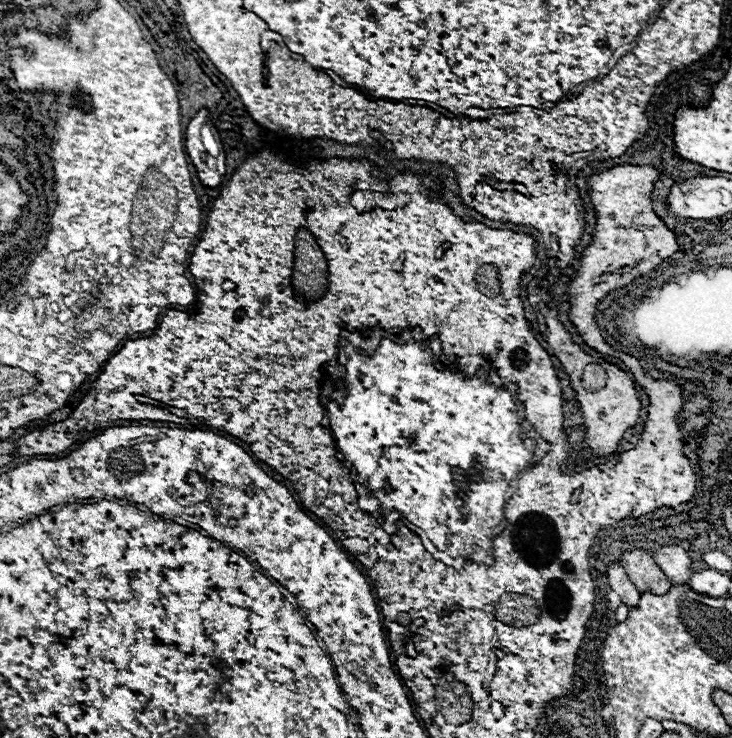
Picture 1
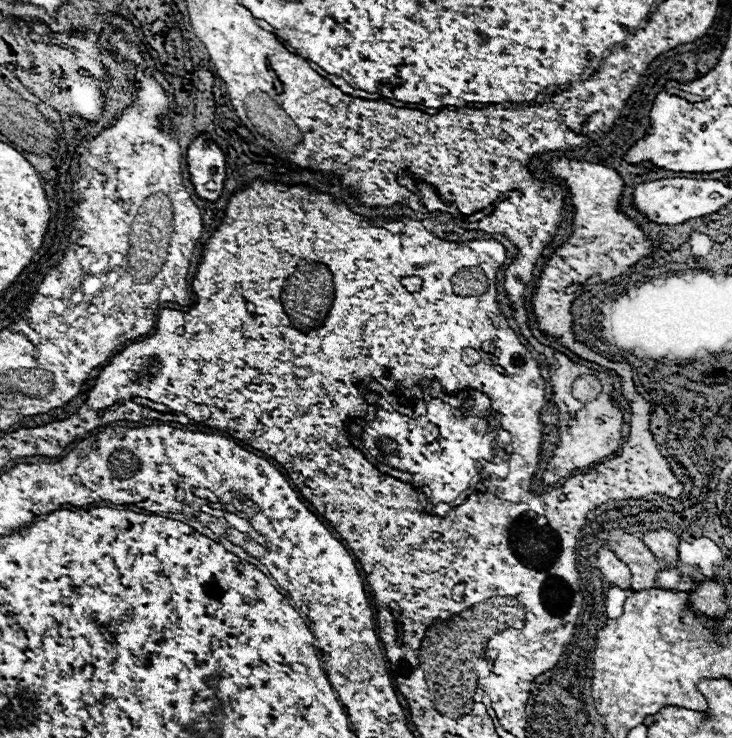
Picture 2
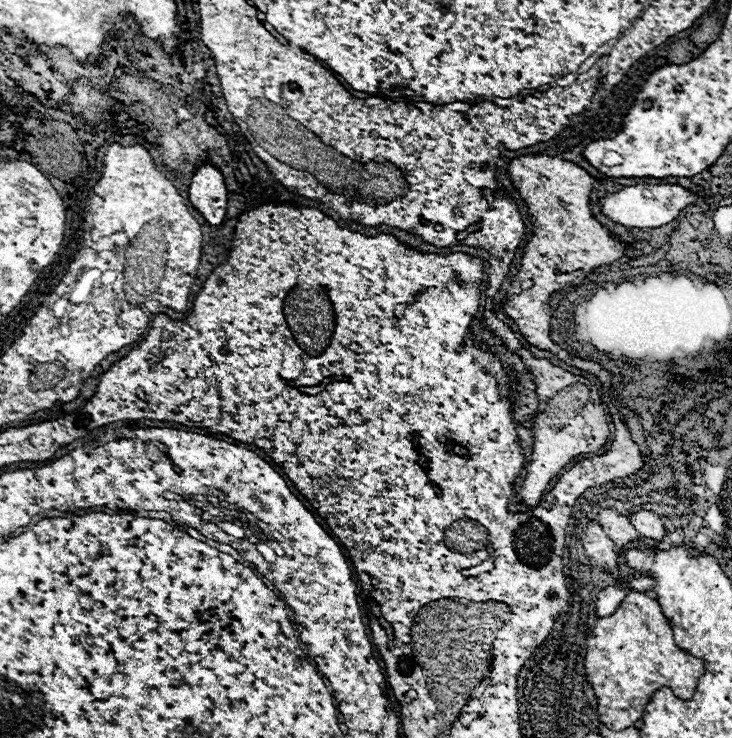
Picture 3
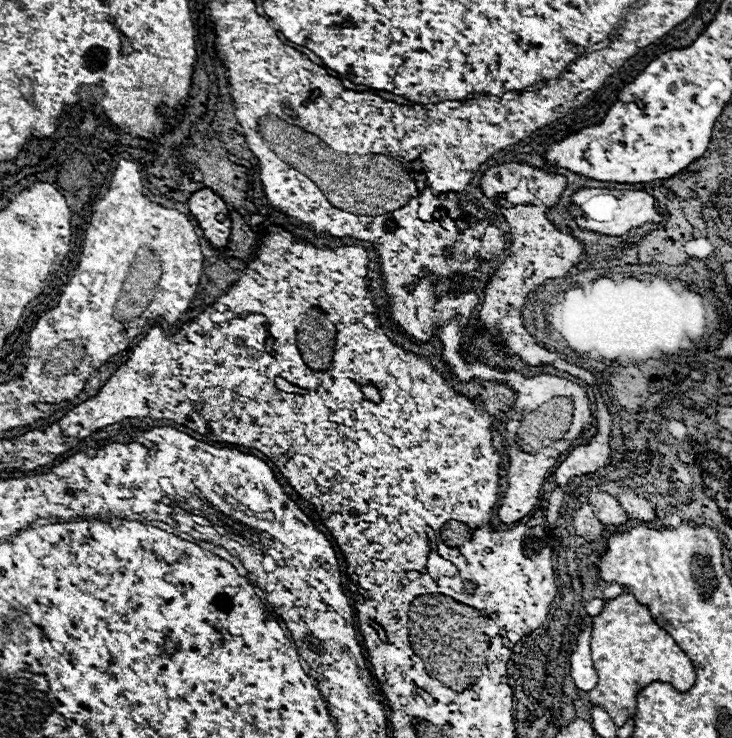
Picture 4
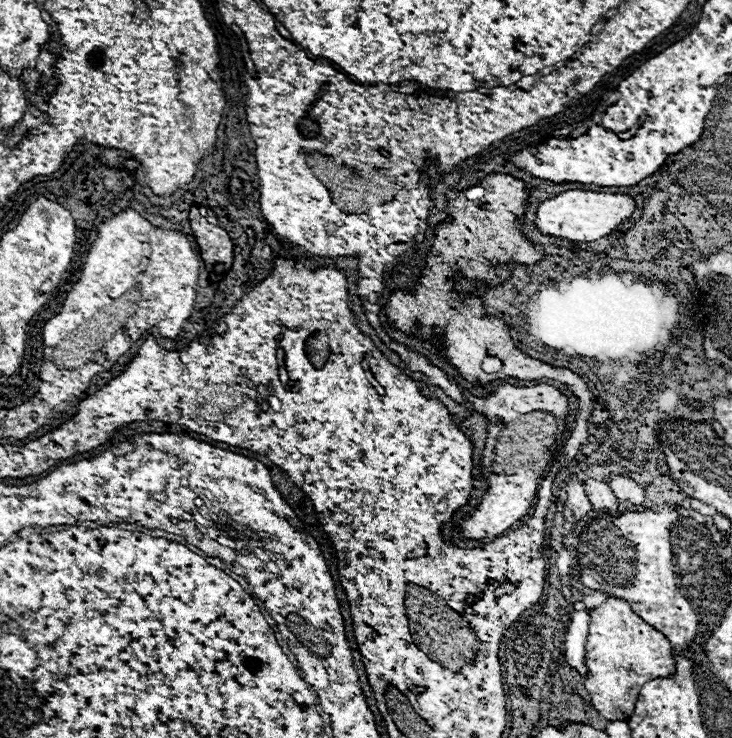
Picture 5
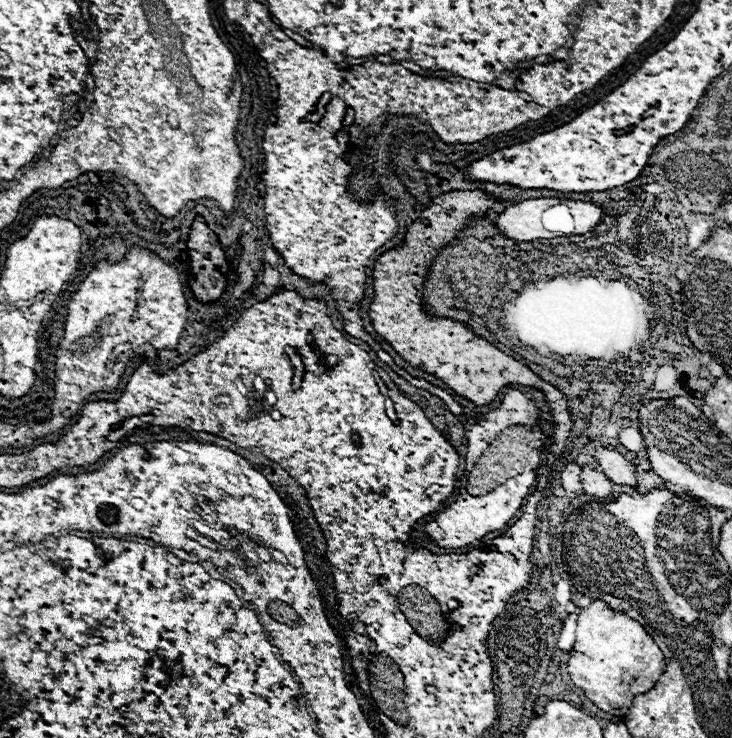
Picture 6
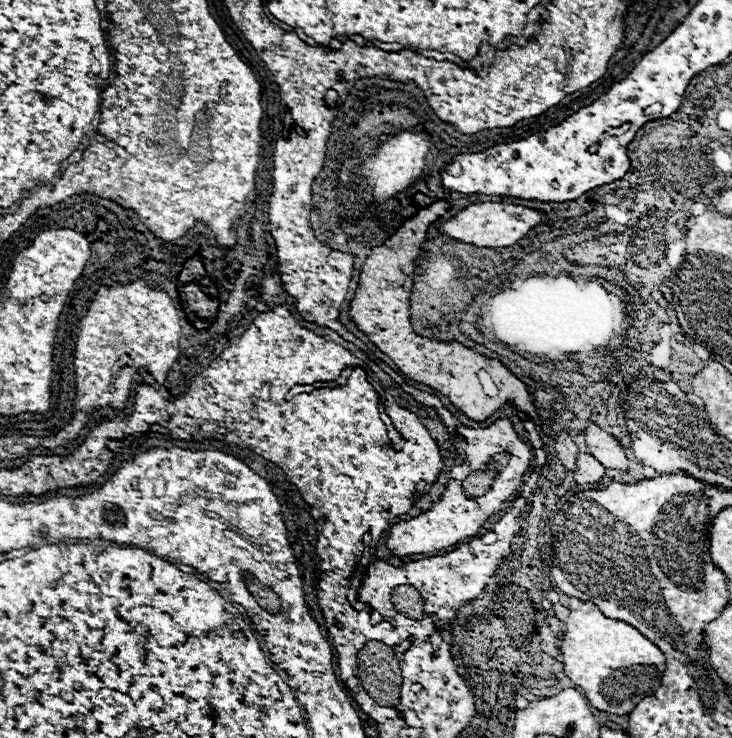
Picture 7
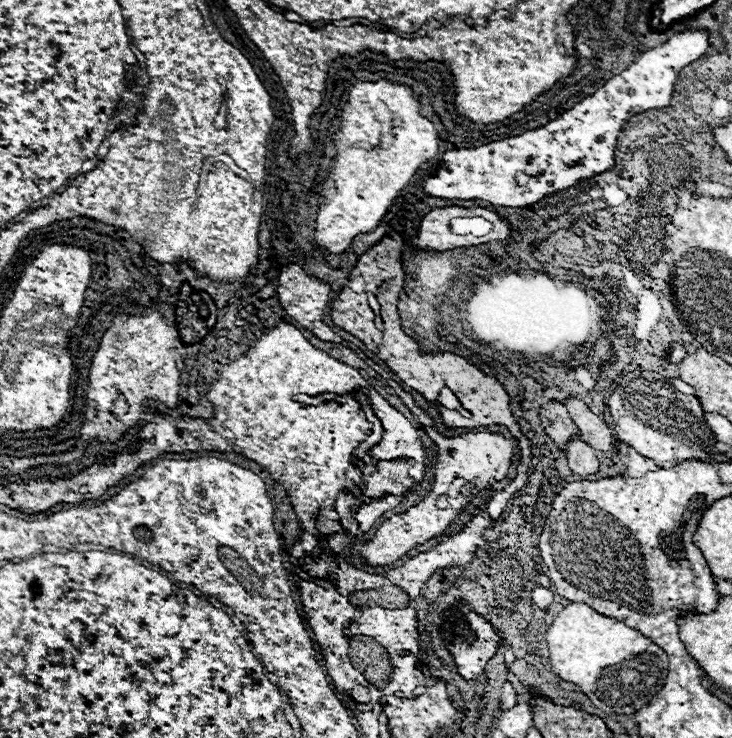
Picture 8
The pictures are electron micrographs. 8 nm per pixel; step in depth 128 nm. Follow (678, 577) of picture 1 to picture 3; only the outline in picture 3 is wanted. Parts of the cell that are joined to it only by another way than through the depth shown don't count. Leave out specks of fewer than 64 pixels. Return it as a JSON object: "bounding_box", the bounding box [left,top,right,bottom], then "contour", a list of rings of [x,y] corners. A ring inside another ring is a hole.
{"bounding_box":[630,510,666,544],"contour":[[[640,510],[636,514],[630,516],[630,522],[634,524],[634,528],[638,530],[640,536],[660,544],[664,540],[664,534],[666,534],[666,528],[664,524],[660,522],[658,516],[654,516],[654,512],[648,512],[648,510]]]}

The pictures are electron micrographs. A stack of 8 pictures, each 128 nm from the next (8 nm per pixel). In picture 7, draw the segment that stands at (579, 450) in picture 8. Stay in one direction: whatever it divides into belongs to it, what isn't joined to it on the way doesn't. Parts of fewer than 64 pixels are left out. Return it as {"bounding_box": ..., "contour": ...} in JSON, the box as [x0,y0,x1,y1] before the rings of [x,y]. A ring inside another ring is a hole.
{"bounding_box":[576,454,606,484],"contour":[[[578,454],[576,466],[576,484],[598,484],[606,476],[606,468],[590,454]]]}

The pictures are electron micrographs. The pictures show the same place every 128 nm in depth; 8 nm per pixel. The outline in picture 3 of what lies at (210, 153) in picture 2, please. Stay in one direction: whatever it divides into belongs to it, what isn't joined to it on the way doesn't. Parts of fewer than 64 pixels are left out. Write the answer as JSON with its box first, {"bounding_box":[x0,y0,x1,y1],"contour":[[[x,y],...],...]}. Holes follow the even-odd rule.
{"bounding_box":[188,160,228,224],"contour":[[[210,160],[200,162],[192,176],[188,196],[190,204],[208,220],[208,224],[222,224],[228,206],[228,192],[218,166],[214,166]]]}

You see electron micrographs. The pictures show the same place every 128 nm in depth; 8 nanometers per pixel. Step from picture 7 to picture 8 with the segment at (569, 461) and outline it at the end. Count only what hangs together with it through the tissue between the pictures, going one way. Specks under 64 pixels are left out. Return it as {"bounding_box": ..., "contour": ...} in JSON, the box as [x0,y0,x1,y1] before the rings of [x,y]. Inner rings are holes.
{"bounding_box":[540,402,578,452],"contour":[[[548,402],[540,408],[540,420],[542,420],[546,434],[558,444],[562,452],[566,452],[570,438],[578,436],[578,428],[570,420],[568,410],[558,402]]]}

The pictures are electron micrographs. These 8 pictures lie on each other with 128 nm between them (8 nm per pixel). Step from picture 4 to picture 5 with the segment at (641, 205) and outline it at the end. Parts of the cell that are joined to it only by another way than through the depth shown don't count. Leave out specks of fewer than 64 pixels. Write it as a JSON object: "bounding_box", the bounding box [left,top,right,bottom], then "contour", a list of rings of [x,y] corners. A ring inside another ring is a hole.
{"bounding_box":[536,190,636,242],"contour":[[[568,190],[536,206],[536,228],[544,234],[560,236],[572,242],[594,242],[604,238],[636,210],[636,202],[628,194],[608,194],[592,190]]]}

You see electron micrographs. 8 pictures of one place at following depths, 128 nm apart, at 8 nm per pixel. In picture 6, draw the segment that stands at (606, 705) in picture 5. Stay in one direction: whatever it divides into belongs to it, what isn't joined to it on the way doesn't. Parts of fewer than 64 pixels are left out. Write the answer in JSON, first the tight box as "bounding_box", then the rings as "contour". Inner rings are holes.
{"bounding_box":[568,600,666,716],"contour":[[[594,600],[578,614],[576,644],[570,652],[568,674],[584,696],[600,710],[612,716],[624,716],[636,694],[654,688],[666,670],[666,660],[652,636],[634,618],[608,608],[602,600]]]}

